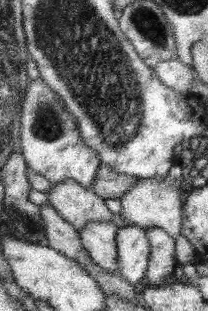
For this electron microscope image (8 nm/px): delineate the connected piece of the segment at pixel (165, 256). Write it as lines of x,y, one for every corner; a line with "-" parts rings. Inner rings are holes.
159,228
144,230
148,243
151,245
150,262
146,281
153,287
162,285
164,277
170,277
174,271
174,239

